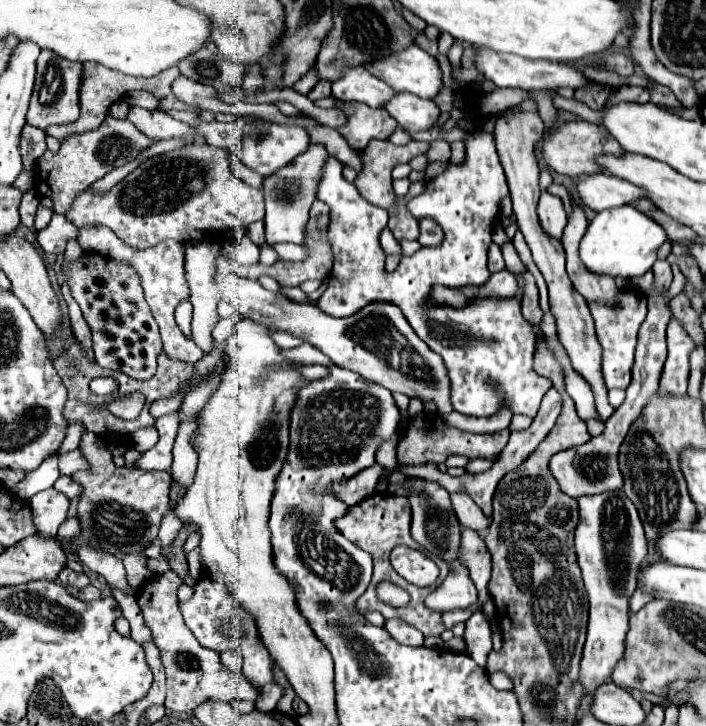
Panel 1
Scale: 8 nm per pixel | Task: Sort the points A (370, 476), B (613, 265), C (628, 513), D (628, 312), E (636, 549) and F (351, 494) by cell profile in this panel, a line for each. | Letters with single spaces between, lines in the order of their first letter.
A F
B
C E
D

